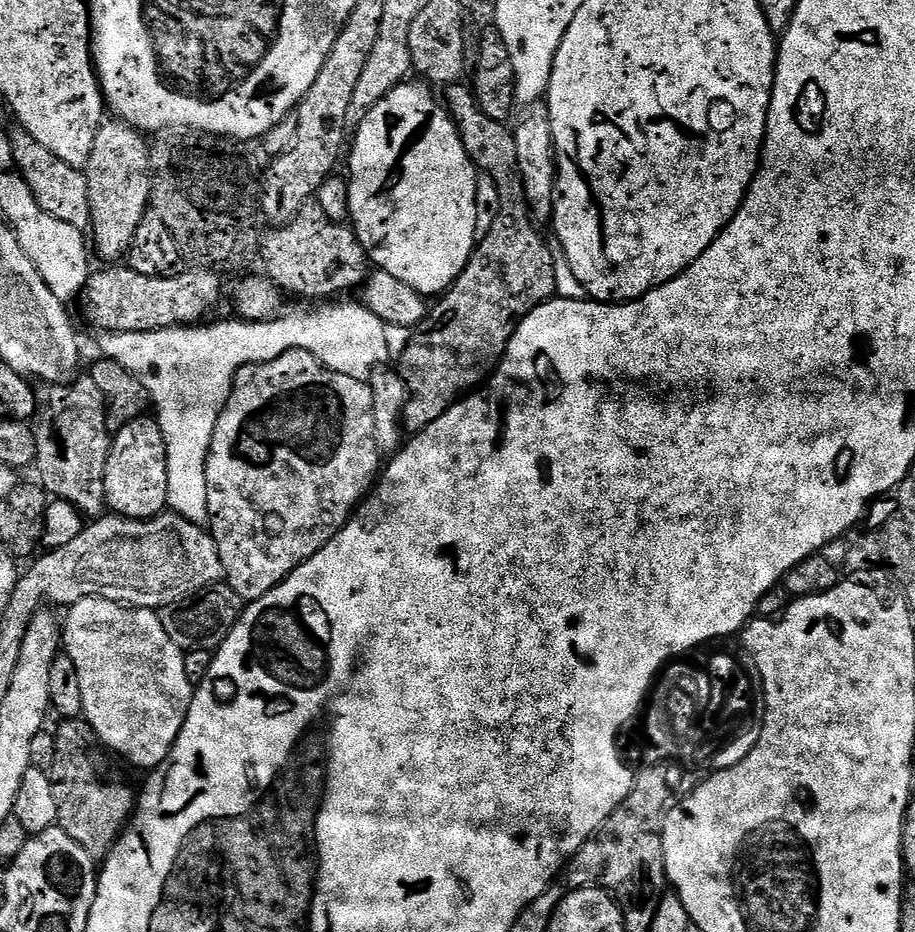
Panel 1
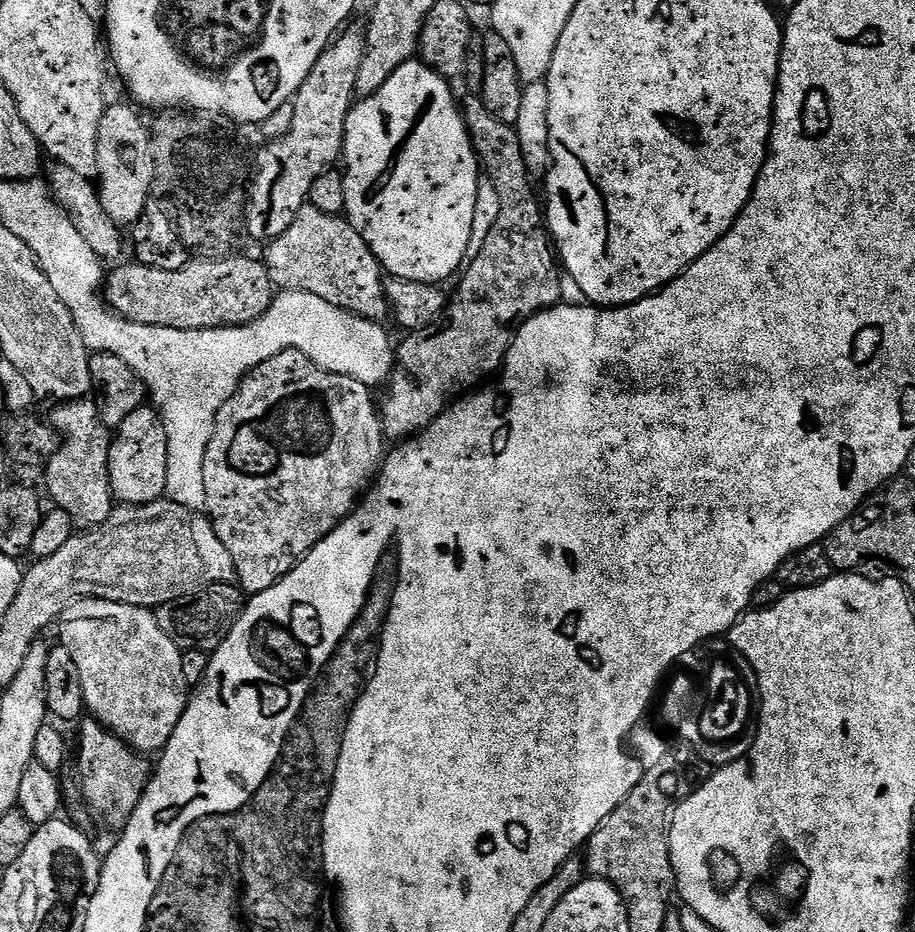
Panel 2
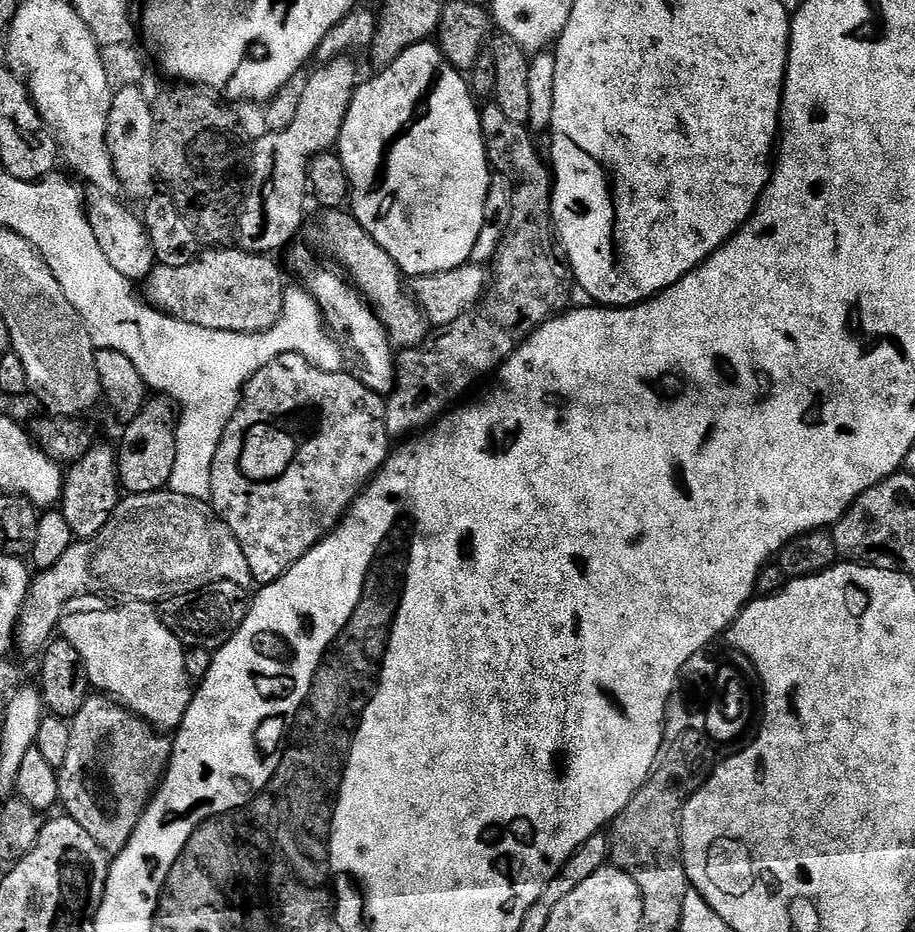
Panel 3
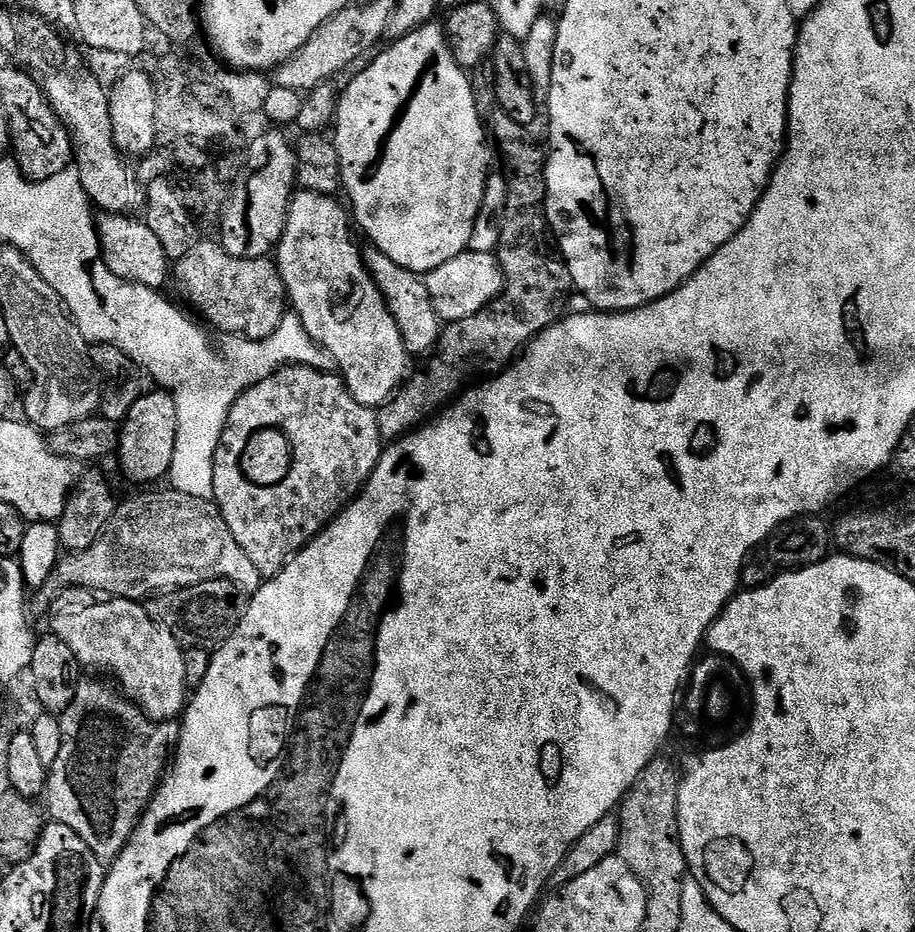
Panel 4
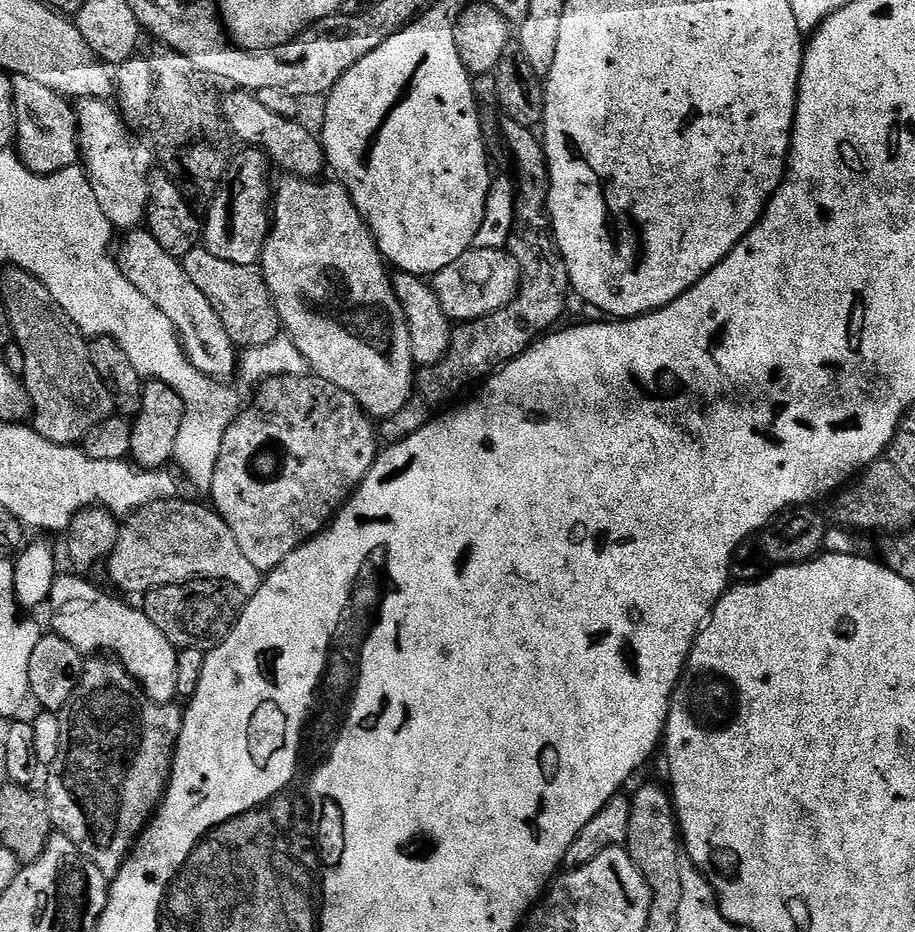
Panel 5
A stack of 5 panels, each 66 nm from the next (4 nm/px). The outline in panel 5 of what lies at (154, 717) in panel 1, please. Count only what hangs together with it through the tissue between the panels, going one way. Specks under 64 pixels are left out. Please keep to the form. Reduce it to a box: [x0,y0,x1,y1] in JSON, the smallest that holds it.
[48,574,178,704]

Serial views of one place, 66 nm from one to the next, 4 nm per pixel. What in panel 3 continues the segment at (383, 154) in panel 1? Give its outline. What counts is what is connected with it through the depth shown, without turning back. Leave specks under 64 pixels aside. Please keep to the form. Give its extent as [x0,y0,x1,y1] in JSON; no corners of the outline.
[338,42,488,277]

